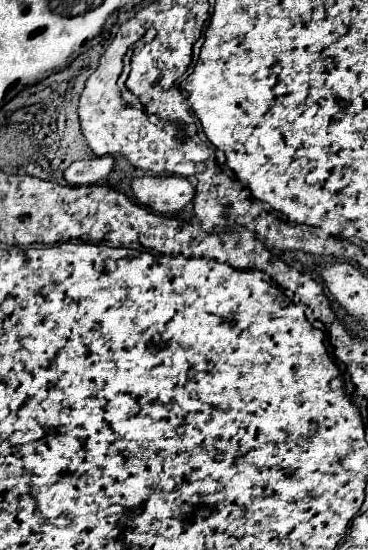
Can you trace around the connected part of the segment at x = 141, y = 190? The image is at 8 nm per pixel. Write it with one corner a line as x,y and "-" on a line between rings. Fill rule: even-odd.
147,175
135,178
131,188
142,205
165,215
181,211
195,195
193,185
177,175

